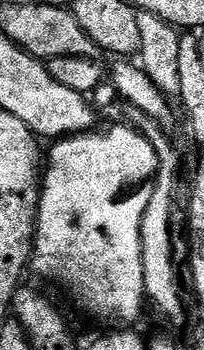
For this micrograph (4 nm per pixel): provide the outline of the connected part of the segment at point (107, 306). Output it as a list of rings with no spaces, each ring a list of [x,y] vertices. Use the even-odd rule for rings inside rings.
[[[113,125],[102,133],[90,131],[76,133],[73,137],[63,137],[56,142],[57,145],[47,153],[47,168],[43,173],[41,182],[41,201],[37,204],[37,231],[31,254],[31,269],[38,273],[45,281],[54,281],[61,289],[66,289],[73,296],[73,301],[85,313],[98,317],[101,321],[122,321],[122,326],[132,326],[132,321],[141,317],[141,308],[146,308],[145,280],[143,279],[143,251],[141,250],[141,224],[143,211],[147,211],[147,203],[151,203],[151,191],[157,181],[157,145],[149,142],[137,129],[129,125]]]

